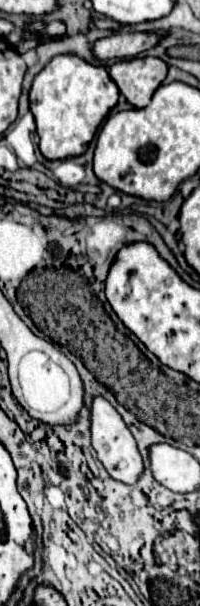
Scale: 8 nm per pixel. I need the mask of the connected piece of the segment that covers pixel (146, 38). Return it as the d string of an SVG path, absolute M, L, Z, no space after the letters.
M117 32L107 38L99 38L93 44L93 56L97 60L111 60L111 58L135 58L137 52L145 52L159 42L157 34L145 32Z

